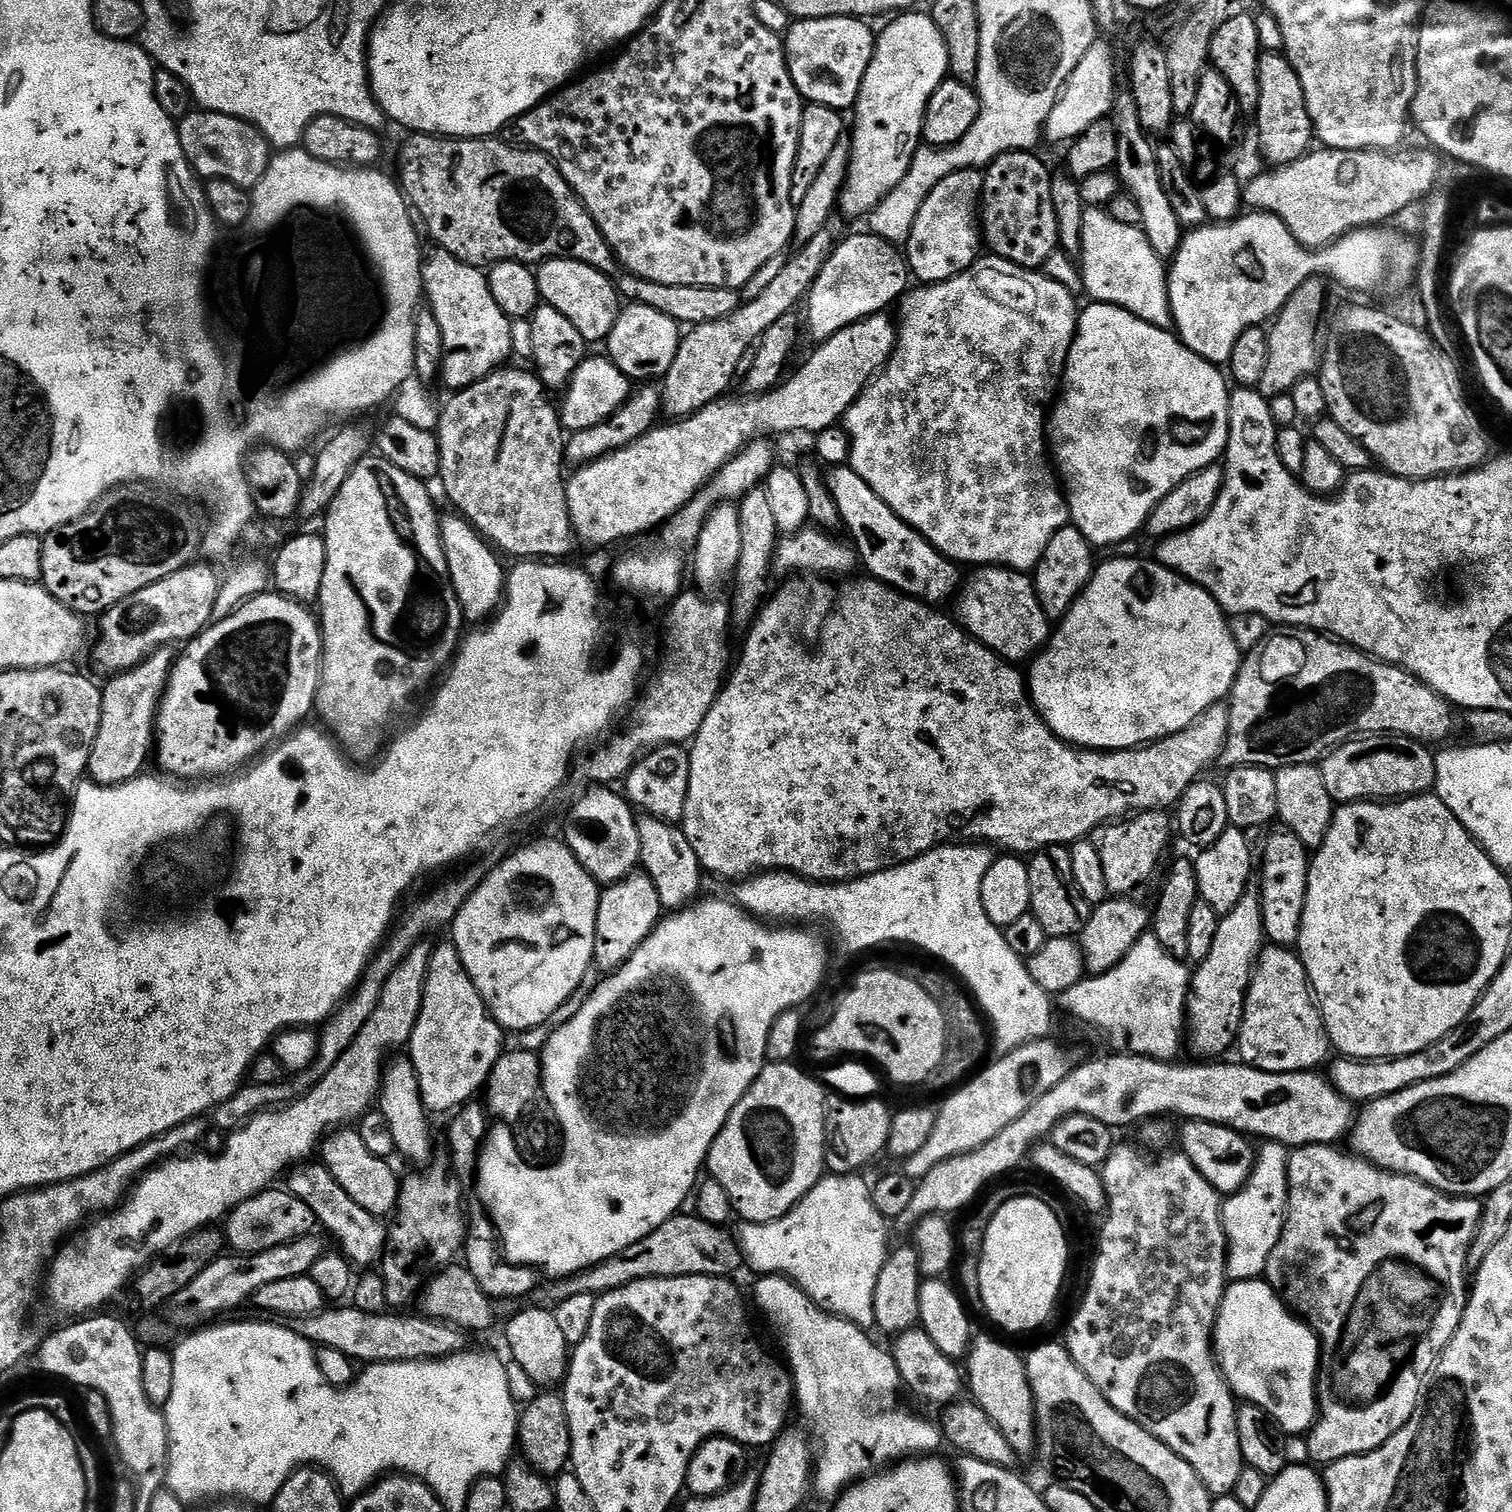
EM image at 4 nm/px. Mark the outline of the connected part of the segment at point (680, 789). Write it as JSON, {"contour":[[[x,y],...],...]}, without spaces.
{"contour":[[[678,744],[653,748],[632,765],[628,775],[623,777],[623,784],[626,799],[633,809],[639,810],[644,816],[652,816],[655,820],[664,820],[673,826],[679,825],[684,818],[686,790],[690,790],[688,752]]]}

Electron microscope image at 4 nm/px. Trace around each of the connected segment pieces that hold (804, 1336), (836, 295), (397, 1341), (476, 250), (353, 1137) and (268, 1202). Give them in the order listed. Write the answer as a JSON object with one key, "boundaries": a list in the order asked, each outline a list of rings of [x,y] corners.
{"boundaries":[[[[761,1275],[757,1280],[760,1281],[757,1282],[752,1296],[756,1299],[757,1306],[764,1311],[769,1326],[776,1331],[776,1336],[784,1347],[783,1359],[790,1369],[794,1404],[798,1412],[800,1408],[801,1414],[804,1415],[809,1428],[807,1431],[814,1441],[814,1471],[810,1476],[810,1488],[814,1496],[820,1500],[835,1502],[843,1496],[845,1488],[865,1476],[873,1475],[877,1470],[909,1456],[932,1454],[937,1451],[935,1448],[942,1444],[941,1429],[937,1425],[935,1428],[930,1421],[900,1408],[896,1391],[901,1391],[902,1385],[891,1351],[884,1349],[883,1352],[868,1337],[871,1335],[857,1324],[825,1312],[785,1276]]],[[[865,232],[865,234],[854,234],[847,238],[847,236],[839,241],[836,247],[833,249],[831,257],[825,262],[823,269],[819,272],[818,278],[815,280],[812,285],[812,289],[809,292],[809,295],[806,300],[806,305],[808,304],[808,324],[806,320],[806,330],[808,330],[811,336],[814,338],[815,343],[824,343],[829,340],[834,333],[837,333],[838,330],[845,329],[846,326],[856,324],[859,320],[864,320],[868,316],[879,315],[883,313],[892,302],[897,303],[904,295],[905,292],[909,289],[910,283],[910,269],[907,263],[907,259],[903,256],[903,253],[895,246],[889,243],[888,240],[882,239],[880,236],[876,236],[871,232]]],[[[328,1306],[313,1316],[293,1319],[290,1327],[316,1348],[338,1350],[364,1366],[407,1360],[443,1360],[445,1356],[465,1351],[465,1333],[453,1324],[430,1320],[423,1314],[366,1314],[351,1306],[340,1307],[344,1306]]],[[[412,134],[407,138],[400,148],[404,159],[402,191],[415,215],[424,219],[435,243],[454,254],[454,258],[478,269],[504,260],[536,266],[545,260],[566,258],[586,262],[600,272],[617,271],[616,256],[591,214],[584,209],[583,200],[573,193],[566,178],[556,169],[556,163],[544,153],[515,143],[503,144],[500,138],[462,140],[427,134]]],[[[345,1126],[333,1131],[323,1141],[323,1152],[322,1163],[330,1170],[330,1174],[334,1174],[334,1182],[338,1182],[338,1186],[342,1186],[342,1190],[346,1190],[346,1194],[350,1194],[350,1198],[354,1198],[354,1202],[362,1206],[362,1210],[377,1218],[391,1217],[395,1213],[396,1203],[400,1197],[401,1177],[396,1177],[396,1172],[388,1160],[378,1158],[370,1154],[370,1150],[366,1150],[355,1127]]],[[[273,1186],[233,1208],[228,1213],[224,1226],[222,1236],[223,1239],[224,1236],[228,1239],[228,1244],[232,1247],[229,1249],[241,1256],[253,1256],[262,1254],[262,1250],[274,1250],[274,1246],[289,1244],[309,1235],[317,1227],[317,1222],[315,1214],[310,1210],[310,1206],[306,1206],[306,1202],[302,1202],[302,1198],[283,1187]]]]}

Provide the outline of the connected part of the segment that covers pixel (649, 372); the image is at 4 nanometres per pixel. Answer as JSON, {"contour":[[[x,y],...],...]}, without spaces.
{"contour":[[[629,303],[621,307],[614,328],[606,341],[608,359],[626,374],[632,382],[656,382],[665,376],[678,355],[682,339],[682,326],[667,314],[653,310],[650,306]]]}

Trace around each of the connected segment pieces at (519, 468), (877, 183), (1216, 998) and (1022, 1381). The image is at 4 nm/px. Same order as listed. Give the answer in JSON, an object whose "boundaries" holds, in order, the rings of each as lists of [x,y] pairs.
{"boundaries":[[[[506,366],[502,369],[497,369],[494,372],[492,372],[490,375],[488,375],[484,379],[480,379],[477,383],[472,384],[470,387],[466,387],[464,389],[459,389],[456,393],[453,393],[451,396],[453,396],[446,404],[446,406],[442,406],[441,410],[439,411],[438,416],[438,424],[435,429],[436,433],[436,442],[439,446],[439,472],[440,475],[438,477],[439,483],[442,482],[442,488],[445,492],[445,494],[448,496],[449,500],[457,507],[455,508],[474,528],[476,528],[477,532],[480,533],[481,536],[483,536],[484,539],[488,540],[488,542],[492,545],[494,545],[499,551],[504,550],[506,553],[512,555],[512,556],[520,556],[516,557],[522,560],[530,560],[530,559],[541,559],[541,558],[547,558],[550,560],[562,560],[565,558],[568,558],[568,555],[570,555],[574,548],[578,546],[578,541],[576,538],[576,533],[572,529],[572,520],[569,517],[569,508],[568,503],[565,502],[565,490],[566,490],[566,482],[564,479],[564,473],[562,474],[562,466],[564,467],[565,459],[564,459],[564,445],[566,443],[566,434],[563,428],[563,425],[560,423],[559,418],[559,411],[552,405],[550,406],[550,402],[548,400],[548,390],[544,386],[543,383],[539,380],[539,377],[536,376],[535,373],[532,373],[531,371],[524,371],[520,370],[518,368],[512,368],[513,366]]],[[[909,10],[889,19],[889,24],[881,32],[879,29],[876,36],[876,49],[866,70],[866,78],[862,78],[854,105],[856,121],[850,124],[851,160],[838,199],[839,211],[844,211],[848,216],[867,217],[880,205],[882,198],[886,198],[886,194],[890,194],[890,190],[894,190],[894,186],[906,178],[906,170],[910,170],[910,162],[922,144],[926,106],[934,90],[938,90],[938,86],[949,75],[946,42],[938,26],[934,26],[931,15],[927,11],[920,11]]],[[[1250,886],[1238,898],[1238,906],[1220,917],[1218,935],[1214,938],[1214,947],[1210,954],[1195,965],[1188,985],[1188,1006],[1186,1009],[1186,1044],[1197,1052],[1200,1058],[1220,1058],[1228,1047],[1237,1043],[1240,1035],[1240,1023],[1244,1017],[1244,997],[1248,995],[1248,986],[1252,982],[1252,969],[1255,968],[1261,952],[1266,947],[1264,919],[1259,887]]],[[[977,1335],[967,1353],[966,1388],[971,1399],[1002,1430],[1002,1438],[1010,1442],[1017,1454],[1035,1453],[1036,1410],[1032,1402],[1032,1391],[1028,1385],[1028,1366],[1023,1355],[1019,1356],[1008,1344],[995,1340],[992,1336]]]]}

